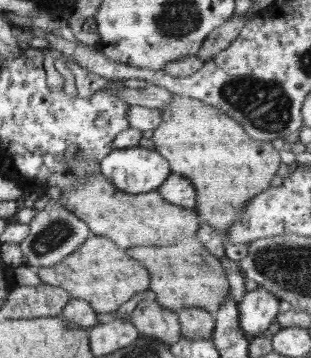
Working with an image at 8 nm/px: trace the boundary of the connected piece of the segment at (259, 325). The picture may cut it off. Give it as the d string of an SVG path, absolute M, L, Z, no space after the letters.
M266 288L246 292L238 303L238 324L243 333L249 338L262 335L275 321L280 311L280 300Z

